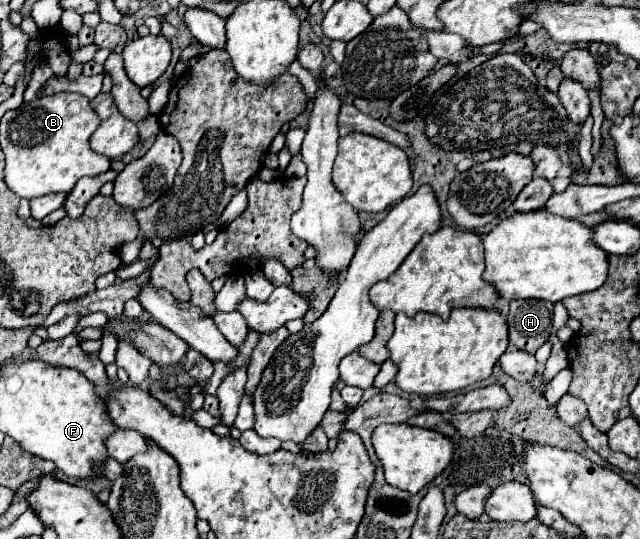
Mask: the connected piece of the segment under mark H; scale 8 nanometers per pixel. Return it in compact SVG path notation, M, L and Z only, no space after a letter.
M513 300L509 304L509 314L507 314L509 340L519 350L535 354L537 348L549 340L551 316L553 316L551 302Z

